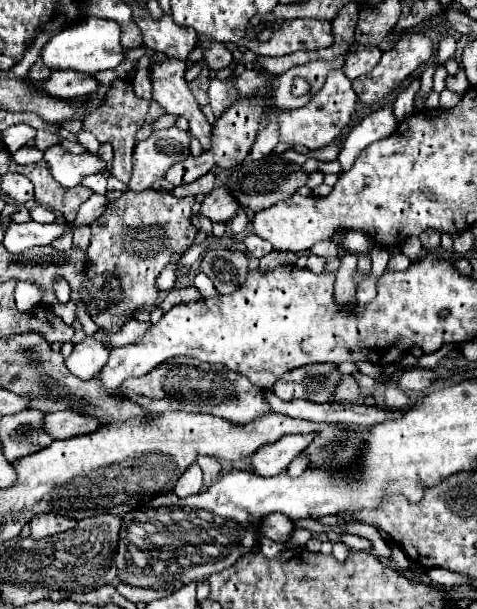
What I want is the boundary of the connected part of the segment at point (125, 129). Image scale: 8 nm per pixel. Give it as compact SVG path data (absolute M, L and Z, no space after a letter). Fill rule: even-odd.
M114 80L112 88L110 88L110 94L104 100L104 104L98 106L98 110L94 110L94 114L90 114L90 118L84 118L84 130L86 132L92 132L100 142L110 142L112 144L115 157L110 174L124 184L128 184L130 174L132 174L132 150L134 150L134 144L136 144L134 136L142 128L146 112L148 112L148 102L134 94L132 82Z

